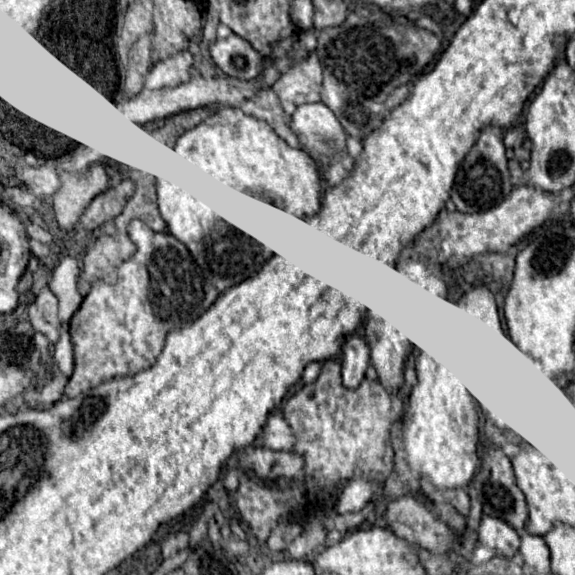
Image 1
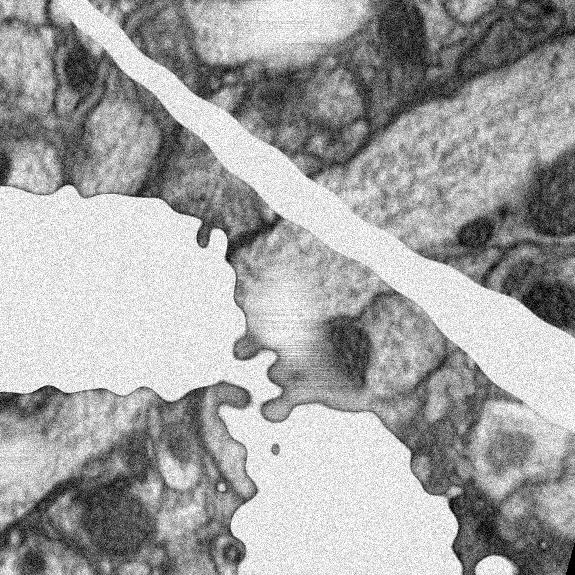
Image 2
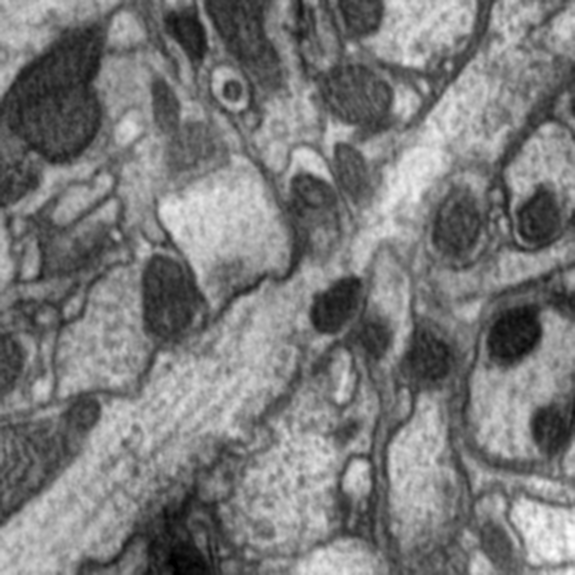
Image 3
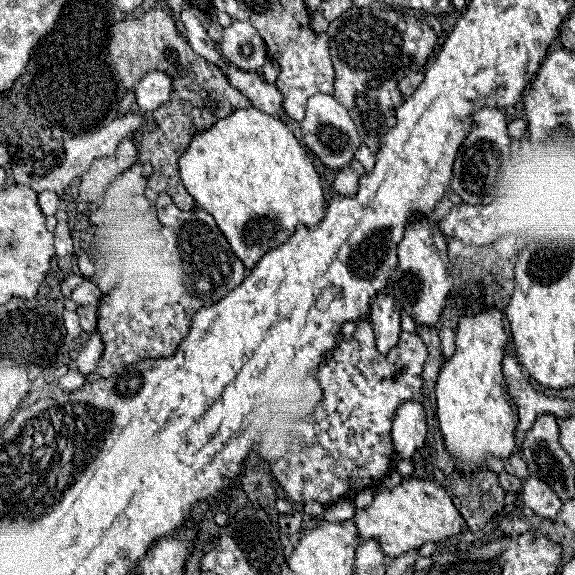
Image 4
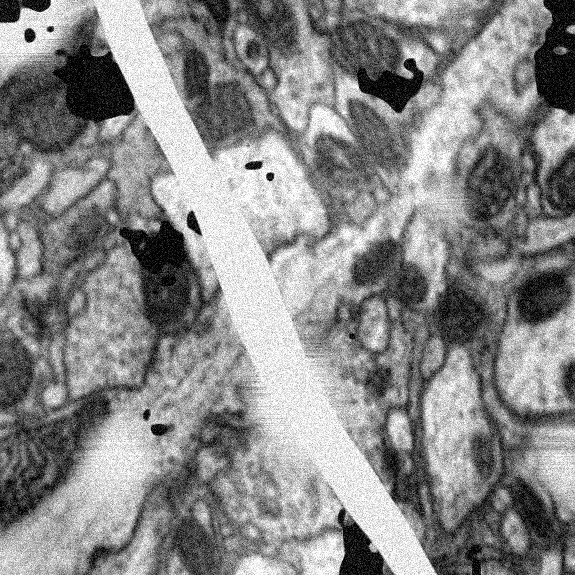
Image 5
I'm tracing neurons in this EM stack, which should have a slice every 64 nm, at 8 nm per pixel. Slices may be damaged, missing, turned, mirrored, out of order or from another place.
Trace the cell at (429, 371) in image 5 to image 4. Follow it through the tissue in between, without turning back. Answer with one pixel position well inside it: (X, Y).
(447, 336)

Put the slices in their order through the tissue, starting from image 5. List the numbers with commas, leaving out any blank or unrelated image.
5, 3, 4, 2, 1

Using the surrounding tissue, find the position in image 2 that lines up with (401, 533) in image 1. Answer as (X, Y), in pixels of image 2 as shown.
(188, 54)

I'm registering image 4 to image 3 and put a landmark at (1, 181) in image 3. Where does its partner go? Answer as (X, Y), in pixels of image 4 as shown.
(24, 162)

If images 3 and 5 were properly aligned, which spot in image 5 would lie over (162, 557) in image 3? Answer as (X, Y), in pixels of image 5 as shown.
(168, 537)

